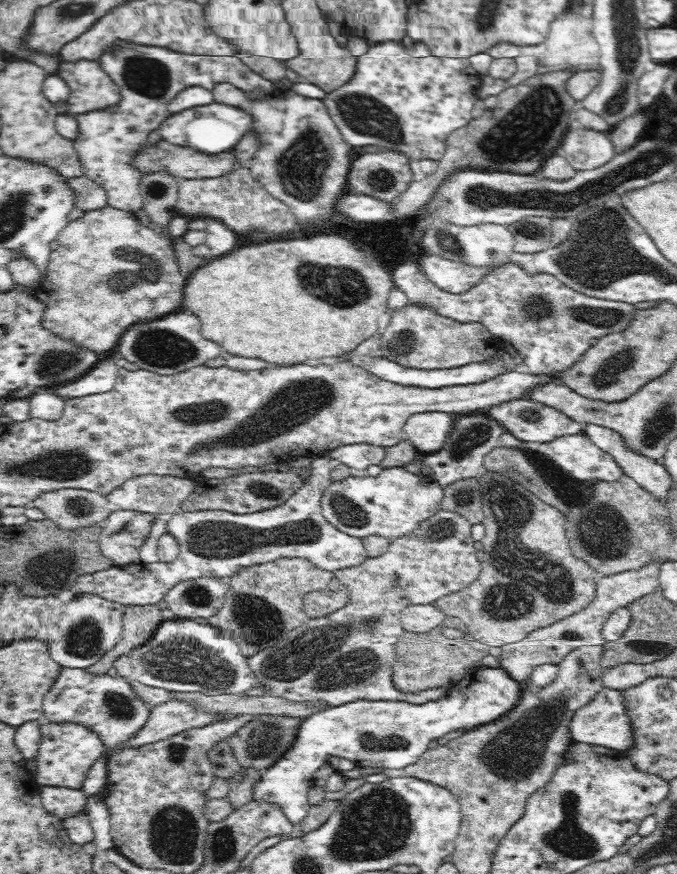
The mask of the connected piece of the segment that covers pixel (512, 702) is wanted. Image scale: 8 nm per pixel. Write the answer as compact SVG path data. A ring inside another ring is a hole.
M476 667L471 670L467 679L448 688L447 694L440 701L425 704L409 704L400 700L356 700L346 705L328 707L303 720L298 728L298 736L294 745L274 764L260 770L260 780L254 782L254 800L269 801L280 805L285 816L296 824L306 819L313 807L308 804L308 790L314 784L315 772L323 764L328 763L331 756L355 762L364 768L405 768L422 757L429 750L432 741L442 741L445 734L460 729L470 730L477 726L498 720L518 705L519 697L525 690L525 684L518 683L507 675L502 667Z

